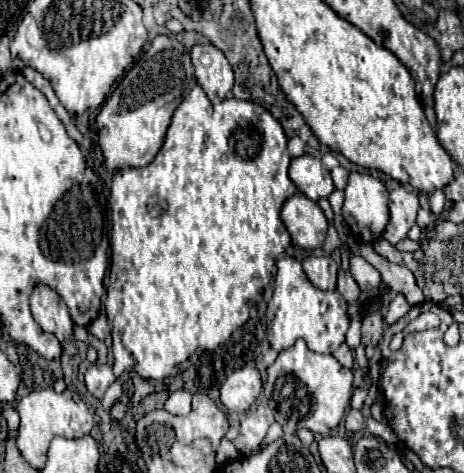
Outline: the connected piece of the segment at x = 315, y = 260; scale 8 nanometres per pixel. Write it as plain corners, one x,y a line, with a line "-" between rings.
309,256
303,260
303,270
307,278
323,290
333,290
337,280
337,262
331,256

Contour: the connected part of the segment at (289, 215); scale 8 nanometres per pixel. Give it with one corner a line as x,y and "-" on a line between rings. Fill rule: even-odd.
293,194
281,208
281,220
299,248
319,248
327,234
327,218
317,202

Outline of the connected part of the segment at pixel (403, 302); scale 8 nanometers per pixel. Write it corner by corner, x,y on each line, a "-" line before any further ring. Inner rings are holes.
397,294
393,300
391,300
391,304
389,304
389,310
387,310
387,316
385,316
385,322
387,324
393,324
393,322
397,322
399,318
403,318
407,312
409,312
409,302
407,302
407,298
403,296
403,294

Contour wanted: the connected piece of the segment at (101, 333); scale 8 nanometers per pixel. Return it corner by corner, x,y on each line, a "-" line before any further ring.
101,312
89,326
87,326
87,330
95,336
95,338
99,338
99,340
105,340
109,334
111,334
111,328
109,328
109,322
107,322
107,318
105,318
105,314

